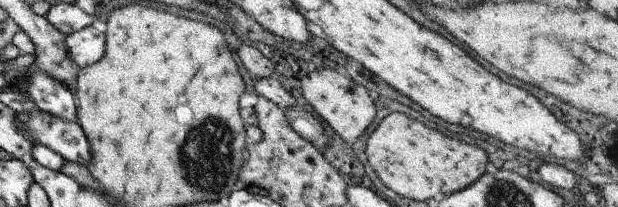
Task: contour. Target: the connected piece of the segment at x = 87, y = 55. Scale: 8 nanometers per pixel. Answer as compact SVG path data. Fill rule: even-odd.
M87 26L66 35L65 47L67 57L77 67L85 67L101 59L105 49L105 36L92 26Z

